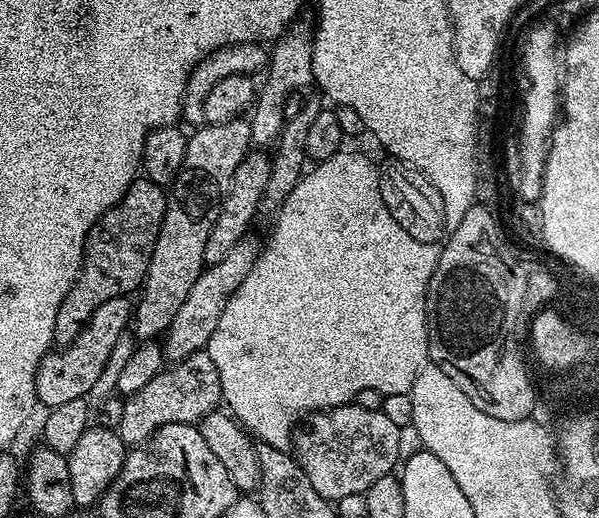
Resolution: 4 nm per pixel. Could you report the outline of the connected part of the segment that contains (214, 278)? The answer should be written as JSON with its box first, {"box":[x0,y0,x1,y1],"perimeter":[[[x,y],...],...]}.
{"box":[163,235,262,362],"perimeter":[[[246,235],[239,243],[235,243],[235,247],[231,247],[231,251],[227,251],[227,255],[223,255],[223,259],[219,259],[219,263],[206,267],[199,279],[195,279],[191,295],[187,295],[183,307],[179,307],[179,315],[175,315],[163,337],[163,353],[170,362],[183,361],[193,353],[202,352],[208,346],[211,335],[219,323],[219,315],[223,315],[223,307],[227,307],[231,295],[239,291],[239,283],[247,279],[262,248],[260,240],[257,242],[253,235]]]}

